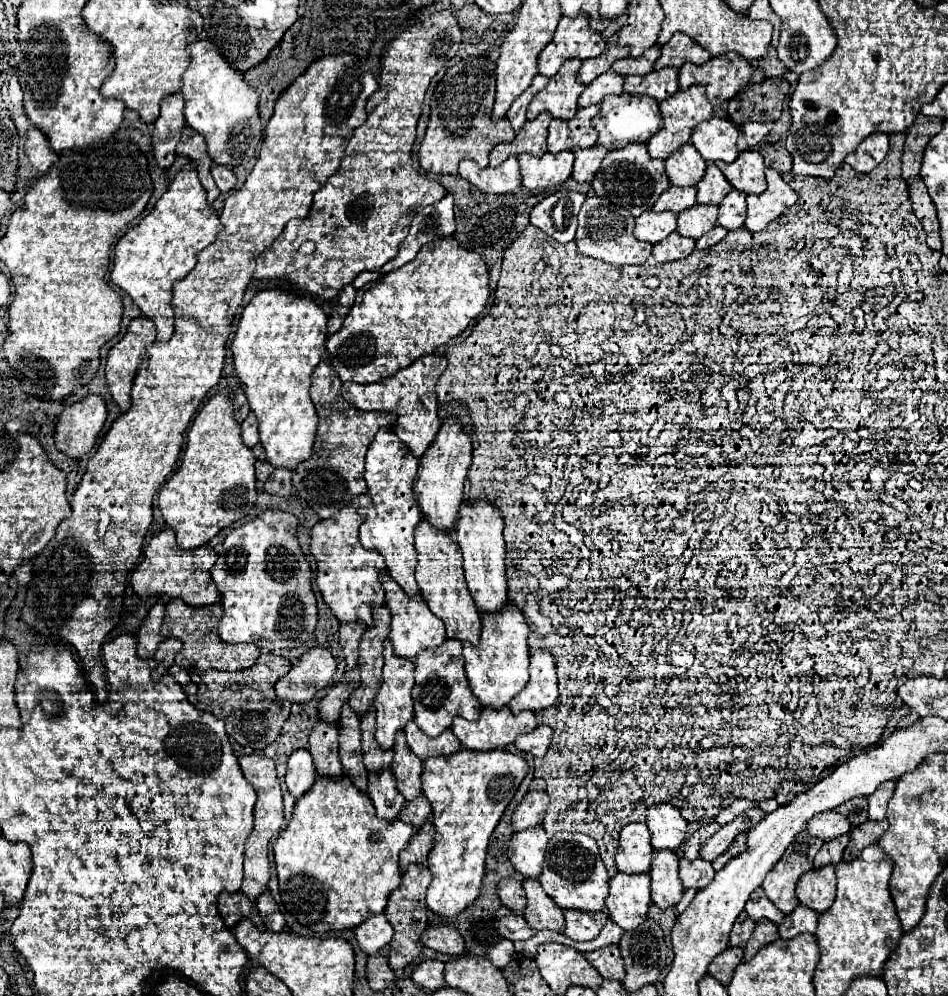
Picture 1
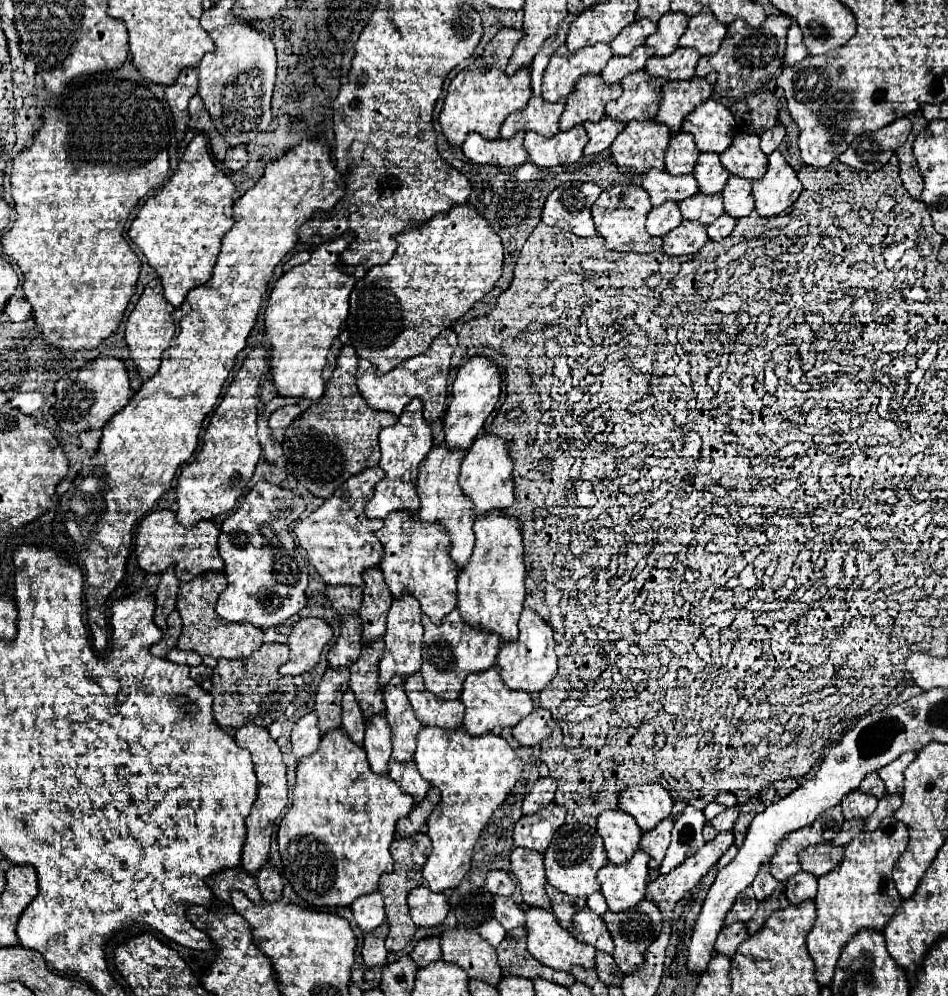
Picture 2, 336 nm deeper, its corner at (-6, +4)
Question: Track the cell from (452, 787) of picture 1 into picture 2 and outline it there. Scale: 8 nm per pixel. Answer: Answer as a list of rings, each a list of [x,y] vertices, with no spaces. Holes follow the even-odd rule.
[[[422,726],[422,730],[418,732],[414,762],[416,762],[422,778],[426,778],[432,786],[438,786],[442,792],[438,806],[430,812],[428,822],[426,822],[428,836],[432,840],[432,852],[422,868],[422,876],[430,890],[446,892],[450,888],[456,888],[460,884],[460,880],[466,876],[466,872],[470,870],[474,844],[476,844],[480,832],[484,830],[486,822],[490,820],[492,812],[506,800],[508,792],[522,776],[522,762],[516,758],[510,744],[494,732],[486,732],[482,736],[470,736],[464,728],[444,730],[444,728],[436,728],[436,726]]]

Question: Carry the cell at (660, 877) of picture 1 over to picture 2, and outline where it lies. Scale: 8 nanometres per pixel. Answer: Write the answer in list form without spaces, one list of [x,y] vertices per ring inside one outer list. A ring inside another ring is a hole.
[[[668,816],[668,818],[664,818],[654,830],[642,834],[640,848],[650,854],[650,864],[648,864],[650,870],[658,870],[658,866],[660,866],[664,854],[666,854],[666,846],[670,844],[672,822],[674,822],[674,818]]]

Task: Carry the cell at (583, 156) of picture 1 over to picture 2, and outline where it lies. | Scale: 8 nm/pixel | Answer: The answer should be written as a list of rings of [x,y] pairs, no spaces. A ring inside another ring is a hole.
[[[604,116],[598,122],[584,122],[584,128],[590,138],[584,148],[584,156],[596,156],[602,150],[606,150],[614,142],[614,138],[624,130],[624,126],[626,124],[610,118],[610,116]]]

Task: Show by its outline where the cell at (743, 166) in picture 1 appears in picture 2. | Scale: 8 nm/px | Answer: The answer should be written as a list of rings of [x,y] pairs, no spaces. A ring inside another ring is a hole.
[[[736,134],[730,148],[720,154],[720,162],[730,174],[746,180],[762,178],[768,164],[756,134]]]

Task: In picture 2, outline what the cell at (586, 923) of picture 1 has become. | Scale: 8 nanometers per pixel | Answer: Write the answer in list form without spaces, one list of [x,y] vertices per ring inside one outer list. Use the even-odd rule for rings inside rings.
[[[546,884],[546,894],[552,904],[552,914],[556,914],[556,920],[560,926],[572,930],[572,916],[586,908],[586,898],[584,896],[568,896],[558,890],[554,890],[550,884]]]

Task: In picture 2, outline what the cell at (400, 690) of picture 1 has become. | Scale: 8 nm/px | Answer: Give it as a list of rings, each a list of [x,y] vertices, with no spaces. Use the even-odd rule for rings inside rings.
[[[404,590],[404,594],[400,598],[394,598],[390,612],[388,612],[388,630],[384,634],[386,648],[384,648],[384,654],[382,654],[382,660],[380,660],[380,684],[382,686],[386,686],[394,674],[408,678],[410,674],[420,670],[420,664],[422,664],[422,634],[424,634],[424,628],[420,624],[420,616],[422,616],[420,602],[408,590]]]

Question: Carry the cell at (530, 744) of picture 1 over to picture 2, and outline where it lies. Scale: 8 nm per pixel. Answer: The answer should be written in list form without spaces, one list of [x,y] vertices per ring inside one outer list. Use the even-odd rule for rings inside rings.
[[[536,708],[512,728],[512,736],[522,746],[534,746],[534,744],[540,744],[546,738],[550,738],[552,730],[554,730],[554,720],[550,716],[550,710]]]

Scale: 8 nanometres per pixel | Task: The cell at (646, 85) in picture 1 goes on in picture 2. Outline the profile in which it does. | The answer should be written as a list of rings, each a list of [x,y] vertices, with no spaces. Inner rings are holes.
[[[676,48],[670,56],[658,58],[652,56],[646,62],[646,72],[654,76],[662,76],[666,80],[690,80],[694,76],[694,68],[700,54],[692,48]]]

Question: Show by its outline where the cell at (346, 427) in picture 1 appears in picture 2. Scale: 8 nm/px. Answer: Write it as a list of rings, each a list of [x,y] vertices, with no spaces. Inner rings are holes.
[[[352,344],[340,350],[338,366],[332,372],[326,394],[320,402],[306,408],[284,434],[286,468],[318,498],[328,498],[342,482],[364,468],[372,468],[380,460],[378,434],[386,426],[394,426],[398,416],[390,412],[372,410],[356,386],[358,356]]]

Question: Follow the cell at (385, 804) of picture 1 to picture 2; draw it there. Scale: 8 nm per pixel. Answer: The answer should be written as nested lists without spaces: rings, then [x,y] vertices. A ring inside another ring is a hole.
[[[376,714],[370,718],[370,722],[366,720],[366,734],[364,734],[364,748],[368,752],[368,762],[370,768],[376,774],[386,774],[388,768],[388,760],[392,754],[392,732],[390,726],[384,718],[384,714]]]

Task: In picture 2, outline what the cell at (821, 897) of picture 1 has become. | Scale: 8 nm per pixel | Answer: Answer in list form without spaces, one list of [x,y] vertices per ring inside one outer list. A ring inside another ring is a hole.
[[[818,844],[818,846],[808,846],[800,852],[800,864],[802,870],[814,874],[816,878],[826,874],[830,868],[834,868],[842,860],[844,848],[834,846],[834,844]]]

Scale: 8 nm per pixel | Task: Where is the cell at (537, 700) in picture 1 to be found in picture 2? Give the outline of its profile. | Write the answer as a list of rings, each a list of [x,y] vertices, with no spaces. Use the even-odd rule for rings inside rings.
[[[524,608],[518,622],[520,634],[516,642],[502,642],[496,662],[502,668],[502,680],[512,690],[524,690],[524,692],[540,692],[546,684],[552,682],[556,676],[556,652],[554,652],[554,638],[552,628],[532,610]]]

